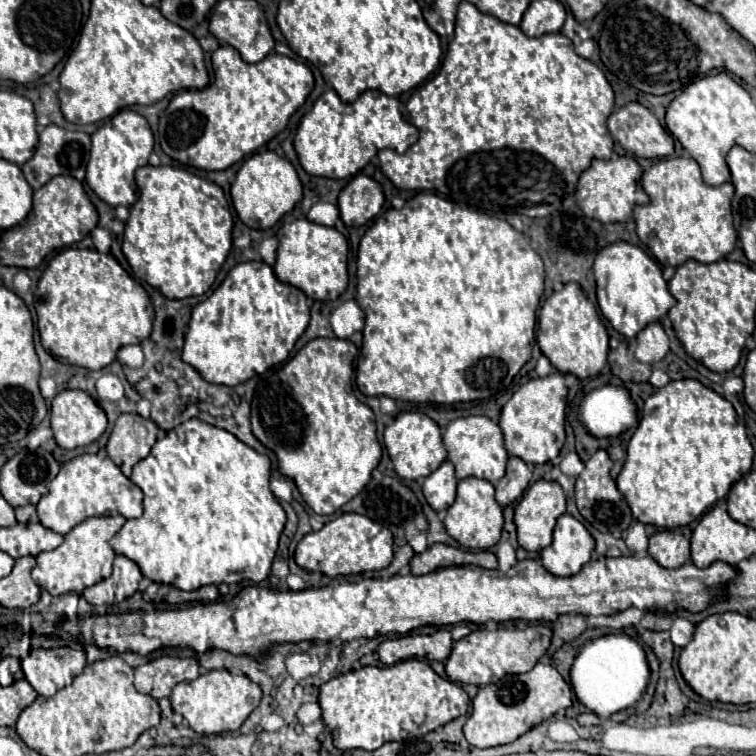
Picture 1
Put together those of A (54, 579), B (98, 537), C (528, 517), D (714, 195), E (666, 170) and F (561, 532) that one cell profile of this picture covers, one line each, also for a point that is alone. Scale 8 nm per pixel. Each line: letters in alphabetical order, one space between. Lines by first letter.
A B
C
D E
F

